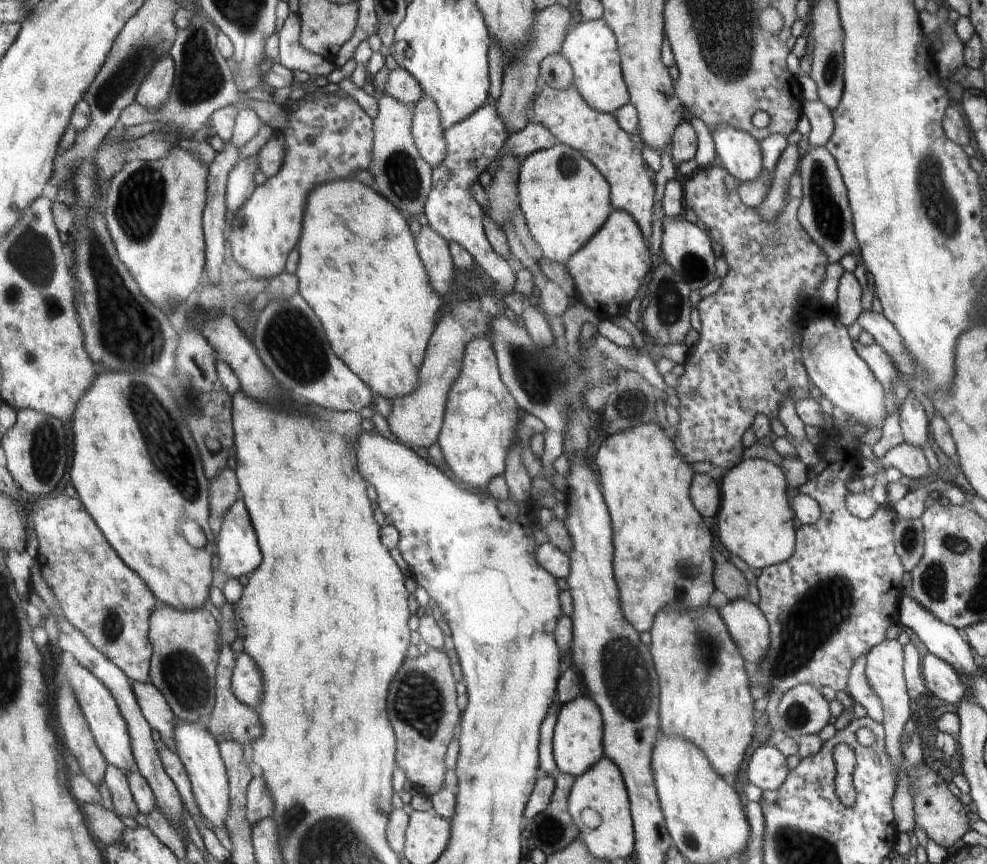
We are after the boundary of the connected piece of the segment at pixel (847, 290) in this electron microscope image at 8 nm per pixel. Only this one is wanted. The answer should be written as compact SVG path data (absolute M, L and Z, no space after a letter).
M844 272L837 287L837 312L835 313L843 326L850 326L857 322L863 308L861 286L853 273Z

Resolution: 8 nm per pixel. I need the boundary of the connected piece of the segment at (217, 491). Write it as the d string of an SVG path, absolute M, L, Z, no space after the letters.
M226 466L218 476L210 479L210 512L212 512L212 516L213 514L226 516L232 505L243 498L236 470Z

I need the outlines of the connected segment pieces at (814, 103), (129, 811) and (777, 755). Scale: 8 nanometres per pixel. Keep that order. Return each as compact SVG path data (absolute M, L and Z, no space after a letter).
M819 99L806 100L805 114L812 126L812 129L806 136L806 140L808 140L810 145L807 150L825 146L834 131L830 108L826 107Z
M110 763L105 783L113 796L114 810L117 814L130 816L135 819L138 816L138 812L141 811L136 803L128 772Z
M773 745L759 747L748 764L748 780L763 791L780 789L789 774L787 757Z

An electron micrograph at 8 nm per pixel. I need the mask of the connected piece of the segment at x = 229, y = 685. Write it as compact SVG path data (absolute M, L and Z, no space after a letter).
M231 644L224 645L221 650L221 660L217 669L217 706L209 718L209 729L221 744L222 741L235 741L248 748L255 737L260 735L260 724L257 713L250 709L235 694L233 675L237 669L237 659Z

